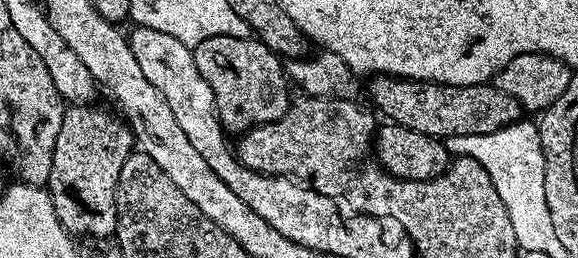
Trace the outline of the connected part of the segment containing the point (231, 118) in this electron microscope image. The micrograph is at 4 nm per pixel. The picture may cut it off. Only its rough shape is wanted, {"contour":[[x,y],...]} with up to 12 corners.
{"contour":[[256,37],[192,48],[226,128],[291,106],[286,68]]}

